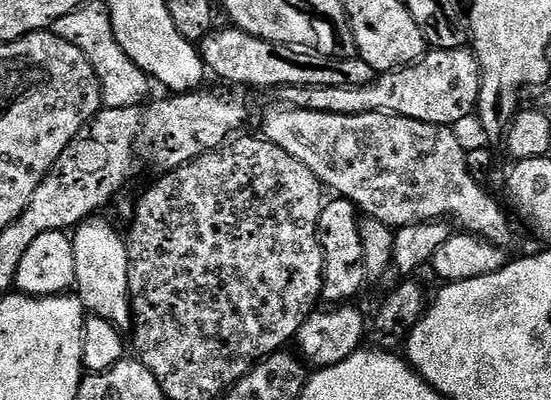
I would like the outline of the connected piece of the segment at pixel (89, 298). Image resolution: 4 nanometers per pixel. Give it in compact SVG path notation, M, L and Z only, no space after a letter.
M101 216L86 218L71 234L77 277L75 294L92 317L107 320L125 332L133 320L133 307L129 305L129 247L111 223L97 217Z

